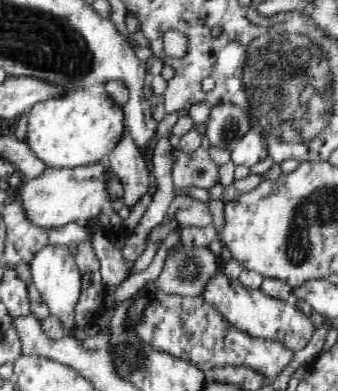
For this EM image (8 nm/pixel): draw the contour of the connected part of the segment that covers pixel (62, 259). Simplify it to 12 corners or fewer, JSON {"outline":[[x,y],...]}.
{"outline":[[65,245],[31,261],[31,280],[72,335],[82,276]]}

